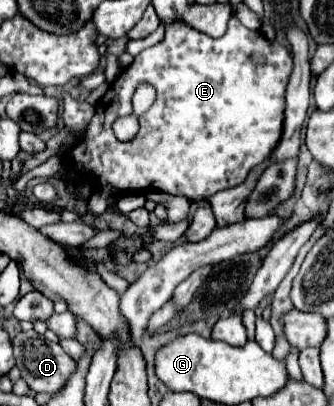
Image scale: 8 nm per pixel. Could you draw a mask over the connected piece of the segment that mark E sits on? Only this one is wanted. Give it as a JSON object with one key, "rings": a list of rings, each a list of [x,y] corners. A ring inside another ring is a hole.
{"rings":[[[235,17],[229,19],[227,31],[219,39],[199,33],[181,21],[167,23],[165,39],[141,51],[99,99],[87,135],[71,149],[71,167],[85,177],[91,173],[97,185],[115,185],[121,193],[139,193],[153,187],[169,195],[185,195],[197,201],[197,197],[205,197],[205,193],[237,187],[247,179],[253,167],[269,161],[273,149],[281,141],[285,85],[291,69],[293,59],[283,45],[269,41],[261,31],[249,31]],[[141,81],[157,89],[157,99],[153,107],[139,117],[137,135],[130,141],[119,141],[113,133],[113,121],[133,113],[131,97]]]}

